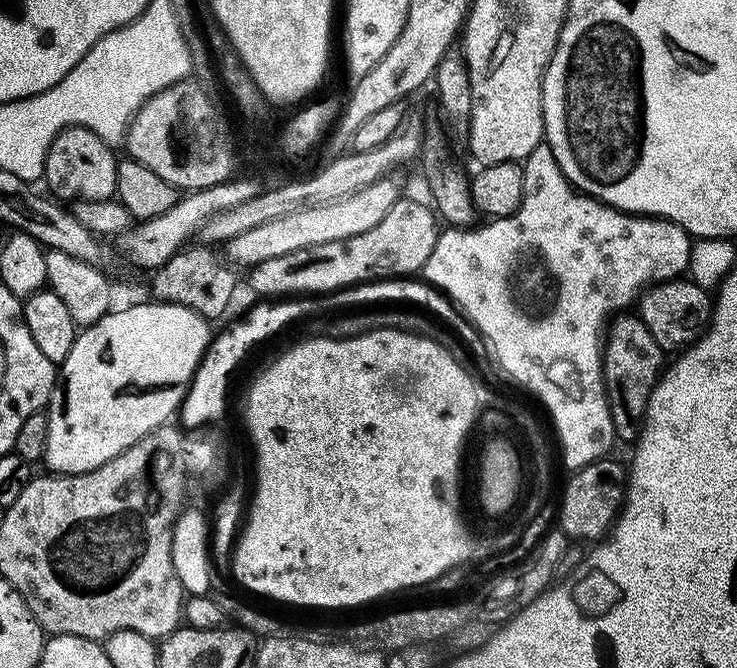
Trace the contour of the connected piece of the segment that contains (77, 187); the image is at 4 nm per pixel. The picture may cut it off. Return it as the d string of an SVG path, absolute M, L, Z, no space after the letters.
M67 128L54 138L50 150L44 159L43 183L48 183L47 191L53 197L64 202L78 200L111 200L116 195L116 166L118 156L115 156L113 145L106 143L98 134L88 128Z

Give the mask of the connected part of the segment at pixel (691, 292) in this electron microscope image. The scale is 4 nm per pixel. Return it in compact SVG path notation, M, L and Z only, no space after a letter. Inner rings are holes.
M690 278L663 280L661 284L654 284L651 288L646 288L640 293L638 315L650 330L650 334L654 334L654 342L658 342L661 353L669 354L668 352L672 352L671 354L679 354L685 348L689 348L691 344L696 343L707 329L712 318L713 303L714 300L709 289L698 286Z

